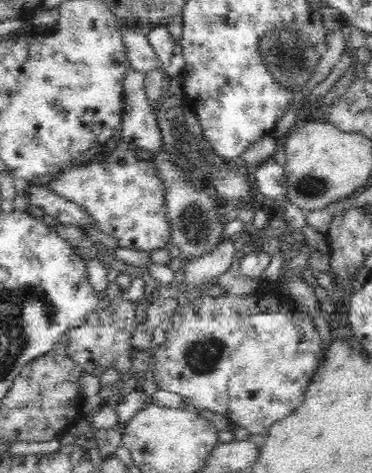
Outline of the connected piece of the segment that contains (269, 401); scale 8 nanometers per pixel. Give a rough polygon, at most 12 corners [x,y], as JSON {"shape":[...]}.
{"shape":[[275,281],[185,299],[158,390],[251,434],[303,402],[323,338]]}

